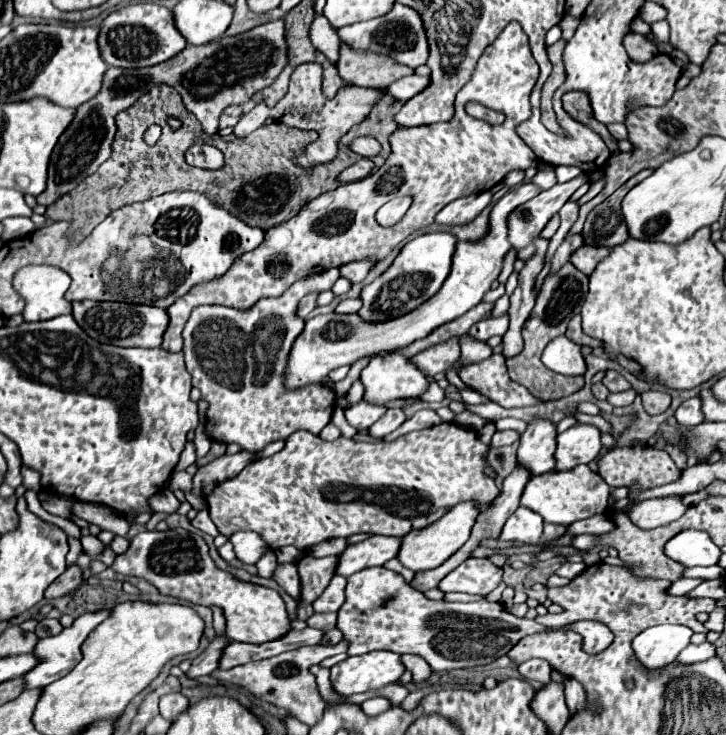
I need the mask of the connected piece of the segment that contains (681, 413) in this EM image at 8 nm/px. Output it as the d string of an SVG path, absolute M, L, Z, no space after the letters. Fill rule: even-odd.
M690 398L686 402L680 404L680 408L676 410L676 420L682 426L696 426L704 422L704 414L702 414L702 400L700 398Z

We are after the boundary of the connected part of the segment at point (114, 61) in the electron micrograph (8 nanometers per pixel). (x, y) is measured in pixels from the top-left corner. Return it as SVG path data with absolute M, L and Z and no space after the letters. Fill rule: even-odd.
M138 2L118 12L112 12L102 22L98 44L102 58L110 66L120 66L120 68L154 66L170 60L172 56L176 56L186 48L186 40L182 38L182 34L174 24L174 14L168 8L152 2Z

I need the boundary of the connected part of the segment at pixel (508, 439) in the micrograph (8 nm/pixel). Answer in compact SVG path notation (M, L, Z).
M514 430L496 432L496 434L492 436L492 440L490 440L490 446L488 446L488 448L500 448L500 446L508 446L508 444L516 442L518 438L520 438L520 434L518 434L518 432L514 432Z

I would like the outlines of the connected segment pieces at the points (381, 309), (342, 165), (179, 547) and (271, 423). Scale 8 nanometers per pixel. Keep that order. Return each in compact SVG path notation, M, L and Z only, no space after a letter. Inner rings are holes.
M426 232L410 240L400 250L394 264L372 284L364 286L362 290L364 306L358 314L364 320L388 320L394 316L402 316L412 308L418 308L418 304L424 304L430 296L434 296L440 290L442 282L448 278L454 248L456 236L450 232Z
M166 84L154 86L150 92L146 92L142 98L138 98L132 108L120 112L116 116L116 138L112 142L112 154L110 158L78 188L72 192L64 194L58 198L54 204L48 206L46 218L58 222L58 220L68 220L70 222L70 238L74 242L80 242L78 236L88 236L96 224L100 224L112 210L118 210L126 204L134 202L144 202L150 200L152 196L160 196L178 188L202 192L204 196L210 196L218 206L226 208L246 224L260 226L264 230L278 226L292 216L296 216L310 200L318 198L322 192L330 192L336 188L336 176L358 162L362 156L354 154L350 150L350 144L358 136L372 136L382 144L382 152L374 156L376 168L384 164L384 160L390 154L390 144L388 136L398 128L392 120L392 116L404 106L402 100L394 98L388 88L382 90L382 98L376 104L376 112L370 112L366 120L360 124L352 126L346 136L340 140L340 152L336 160L330 164L320 164L312 172L304 172L298 166L286 166L286 158L294 158L296 150L286 146L286 126L280 122L272 122L264 128L254 130L246 138L236 138L234 134L222 138L218 134L210 136L202 130L198 124L196 116L186 110L182 98L178 92ZM174 116L182 122L178 130L172 130L168 126L168 118ZM152 124L158 124L162 128L162 136L154 146L148 146L144 142L144 132ZM190 144L212 144L216 146L226 162L220 170L204 170L204 168L194 168L188 166L184 160L184 152L190 148Z
M182 528L168 532L140 532L132 538L128 552L116 556L112 568L124 576L146 578L158 588L160 594L176 596L202 606L220 606L226 616L226 636L234 642L264 644L278 640L292 630L280 594L272 588L240 582L232 574L218 570L198 532L190 534Z
M302 278L290 286L280 298L266 298L244 312L222 306L202 306L196 308L184 328L184 356L186 368L192 374L192 386L202 392L202 398L210 402L206 434L212 440L230 444L236 442L246 452L260 452L266 444L276 440L286 440L296 430L308 430L320 434L320 430L330 422L332 410L328 408L328 388L324 384L310 384L296 390L284 386L284 374L288 366L288 354L294 340L304 330L304 320L296 316L296 306L302 296L314 292L312 280Z

